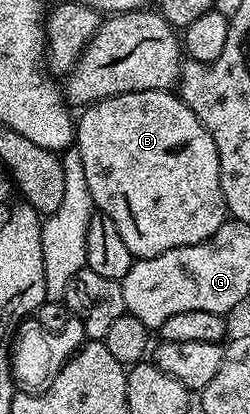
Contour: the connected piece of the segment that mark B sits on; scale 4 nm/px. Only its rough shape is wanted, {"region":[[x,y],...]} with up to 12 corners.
{"region":[[174,92],[77,117],[96,210],[132,258],[228,220],[217,147]]}

